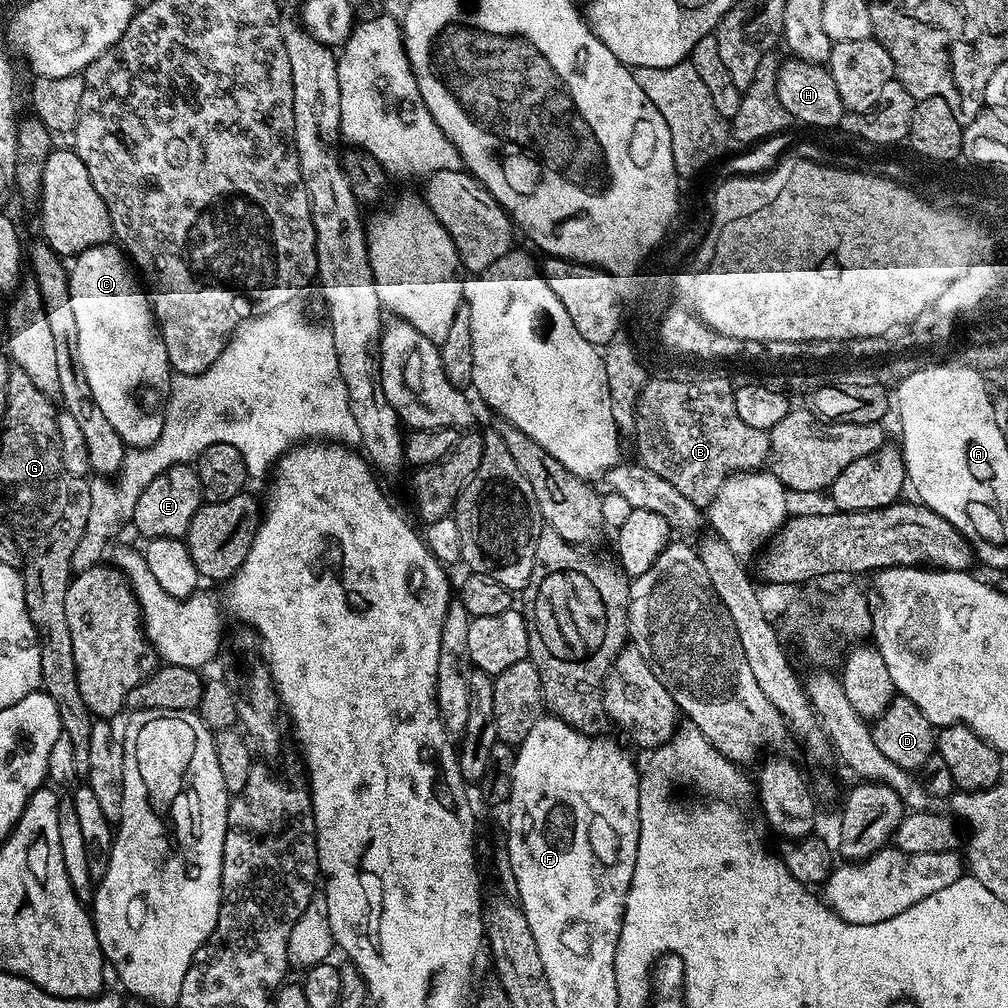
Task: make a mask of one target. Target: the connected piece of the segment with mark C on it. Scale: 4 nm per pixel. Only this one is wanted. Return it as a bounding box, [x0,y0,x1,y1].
[67,242,174,449]

